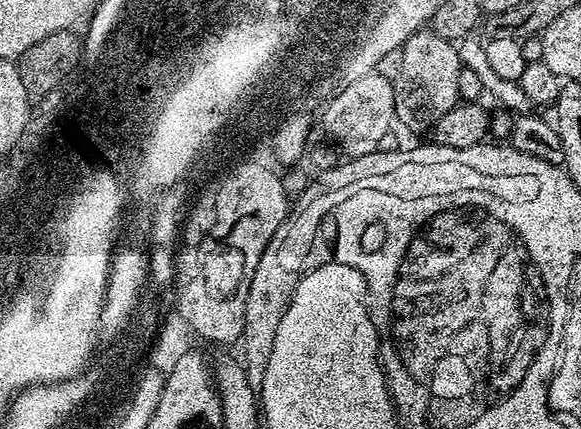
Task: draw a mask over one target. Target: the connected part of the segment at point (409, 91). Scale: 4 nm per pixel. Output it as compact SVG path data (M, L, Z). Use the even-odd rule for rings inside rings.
M420 29L403 47L400 69L392 80L394 86L394 118L406 127L428 129L448 109L458 106L459 79L463 70L457 46L451 40L440 37L429 29Z

